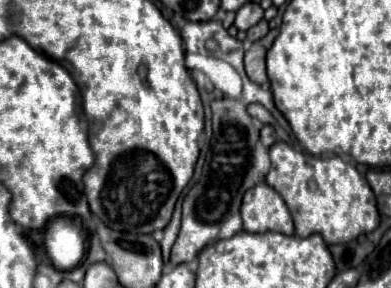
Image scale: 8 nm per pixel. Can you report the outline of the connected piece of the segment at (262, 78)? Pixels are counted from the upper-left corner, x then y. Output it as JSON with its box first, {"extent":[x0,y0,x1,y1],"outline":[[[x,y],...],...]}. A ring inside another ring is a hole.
{"extent":[245,30,277,84],"outline":[[[269,30],[269,34],[261,40],[257,40],[255,44],[251,44],[251,48],[245,54],[245,72],[247,76],[257,82],[257,84],[265,84],[267,82],[267,72],[265,72],[265,54],[267,50],[273,46],[273,40],[277,36],[277,30]]]}

